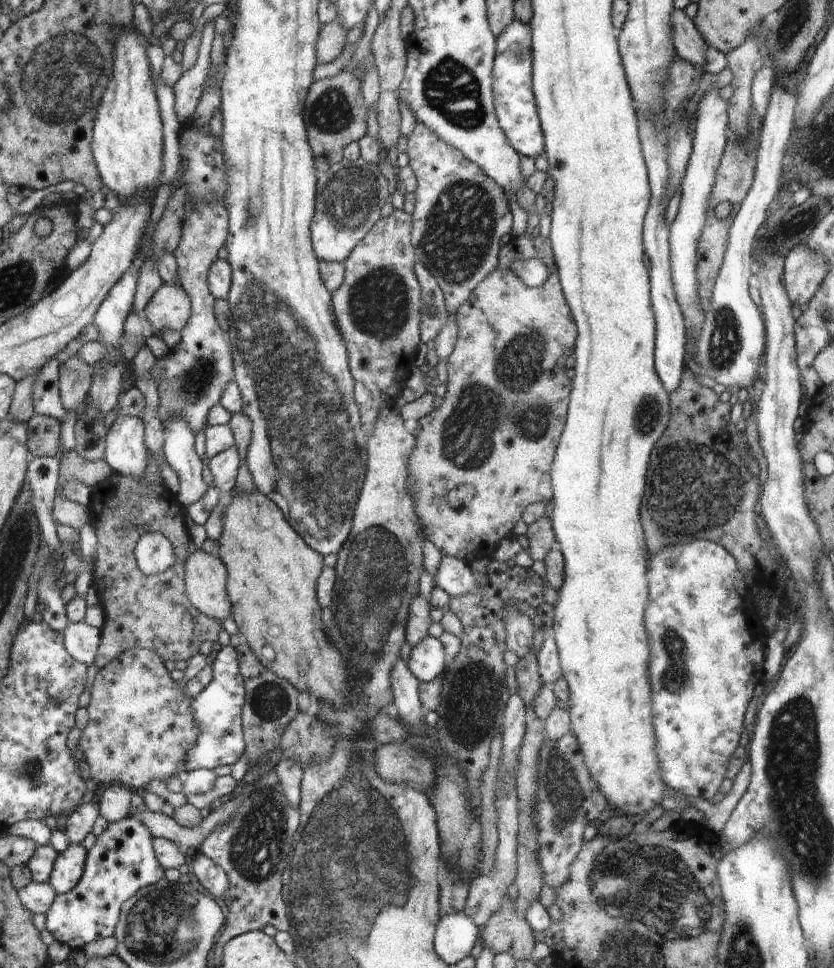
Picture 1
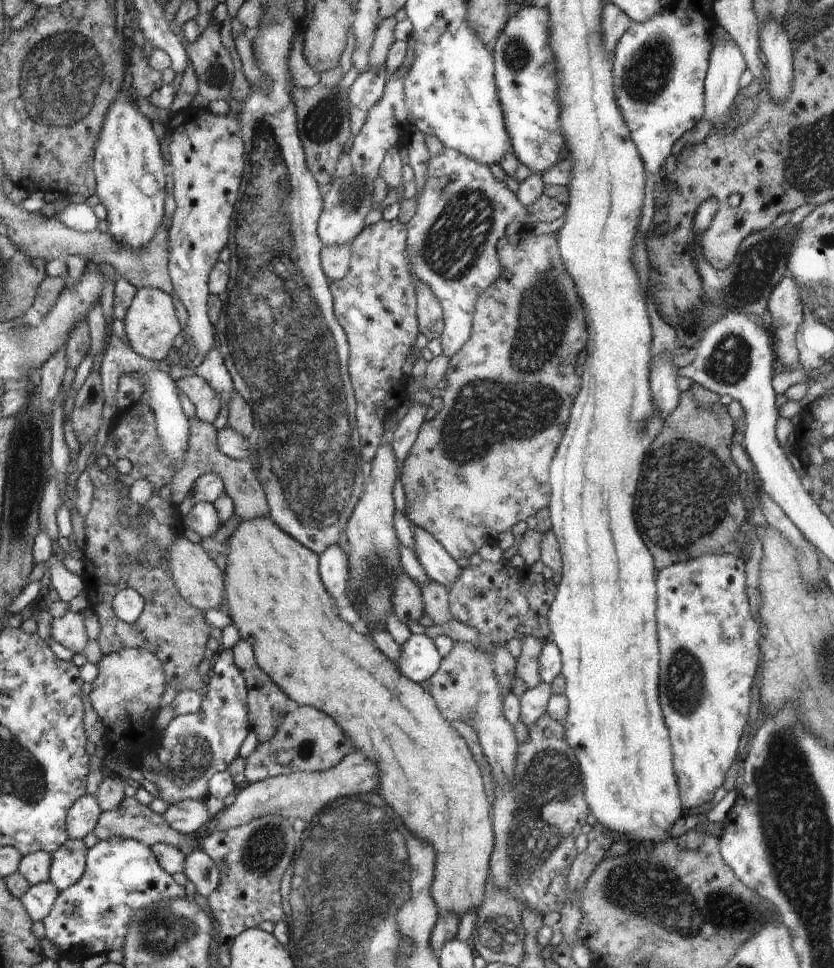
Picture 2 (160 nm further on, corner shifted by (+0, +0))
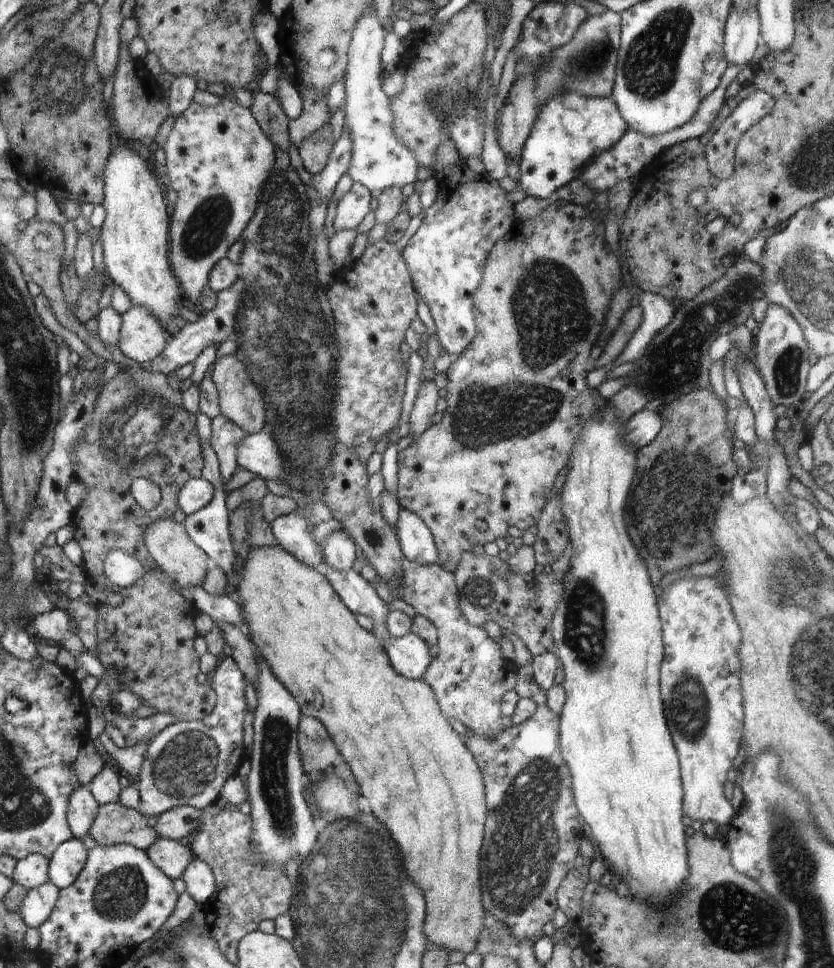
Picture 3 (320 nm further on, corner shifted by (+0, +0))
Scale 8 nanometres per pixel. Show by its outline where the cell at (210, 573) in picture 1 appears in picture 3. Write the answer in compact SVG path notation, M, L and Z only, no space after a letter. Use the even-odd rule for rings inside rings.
M173 518L158 519L145 528L143 541L157 566L180 587L198 584L202 586L204 576L212 564L207 553L191 539L184 524L176 522Z

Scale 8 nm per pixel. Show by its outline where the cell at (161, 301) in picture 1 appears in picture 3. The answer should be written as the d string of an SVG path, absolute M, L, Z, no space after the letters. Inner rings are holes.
M132 305L130 310L121 314L121 329L117 348L124 353L124 356L142 364L142 362L158 358L166 350L167 342L168 336L165 328L147 309Z

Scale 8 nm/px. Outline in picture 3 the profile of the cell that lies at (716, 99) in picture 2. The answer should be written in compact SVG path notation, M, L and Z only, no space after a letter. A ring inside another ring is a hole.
M731 7L724 29L724 52L727 61L742 67L750 63L759 44L765 42L760 32L757 7Z

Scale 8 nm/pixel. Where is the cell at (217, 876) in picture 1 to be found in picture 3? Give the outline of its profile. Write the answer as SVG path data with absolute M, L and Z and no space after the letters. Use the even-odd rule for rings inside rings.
M194 857L181 876L186 882L186 892L192 896L198 906L206 904L216 892L215 878L206 862Z

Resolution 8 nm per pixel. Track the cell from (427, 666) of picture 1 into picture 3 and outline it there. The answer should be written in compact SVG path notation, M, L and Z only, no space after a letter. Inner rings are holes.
M412 631L401 637L388 635L384 639L384 648L391 665L403 677L421 679L430 667L432 658L428 644Z

